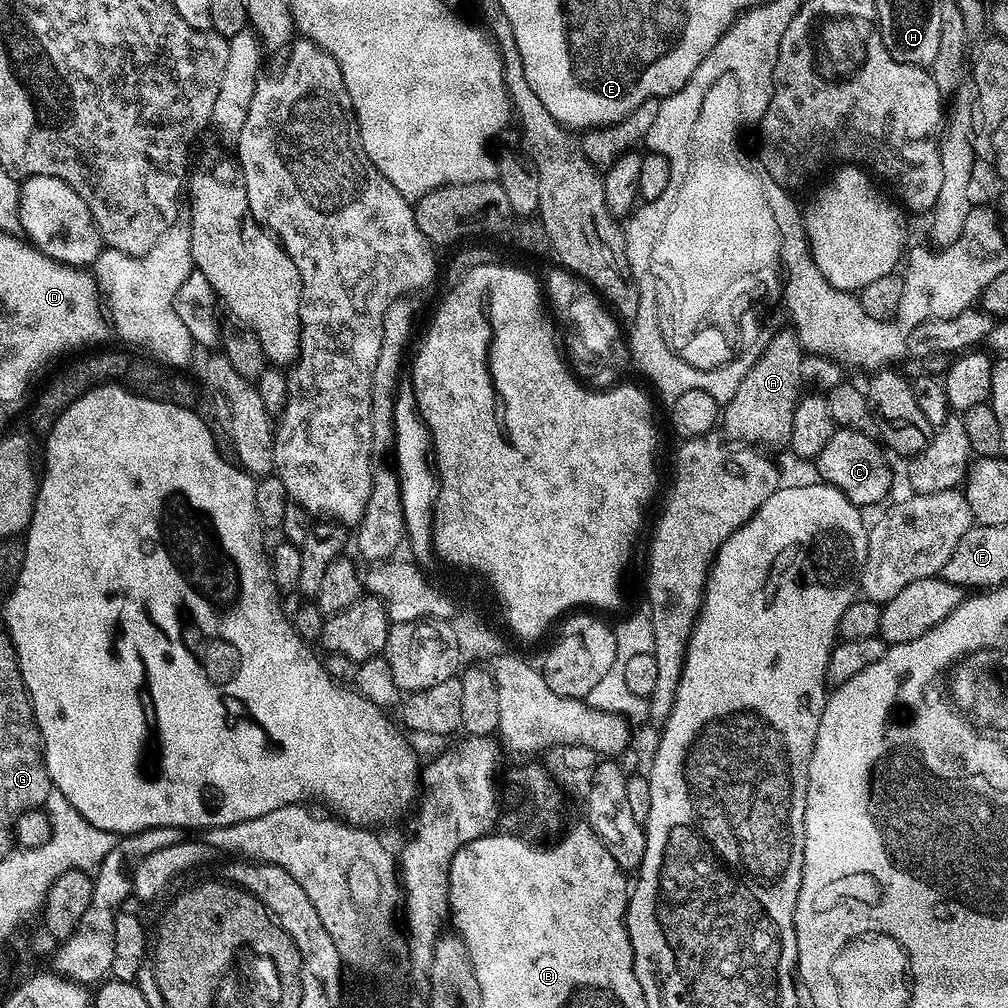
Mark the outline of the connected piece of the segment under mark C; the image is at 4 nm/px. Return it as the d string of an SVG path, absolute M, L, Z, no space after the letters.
M837 427L830 442L814 457L814 465L823 483L832 485L857 508L867 510L871 504L883 505L892 488L892 468L883 451L885 449L873 437L848 427Z

